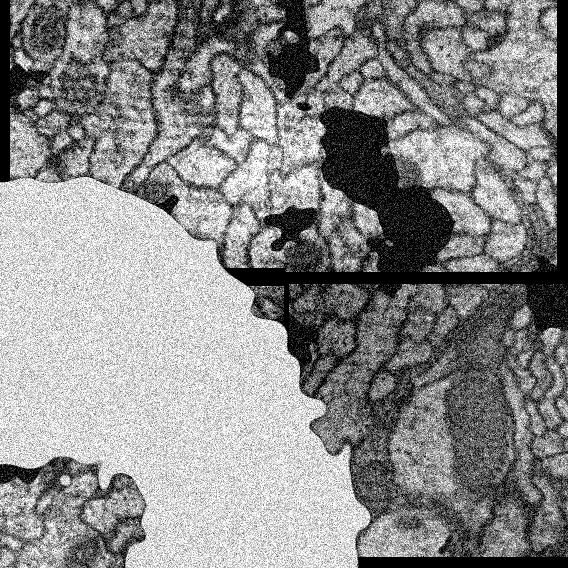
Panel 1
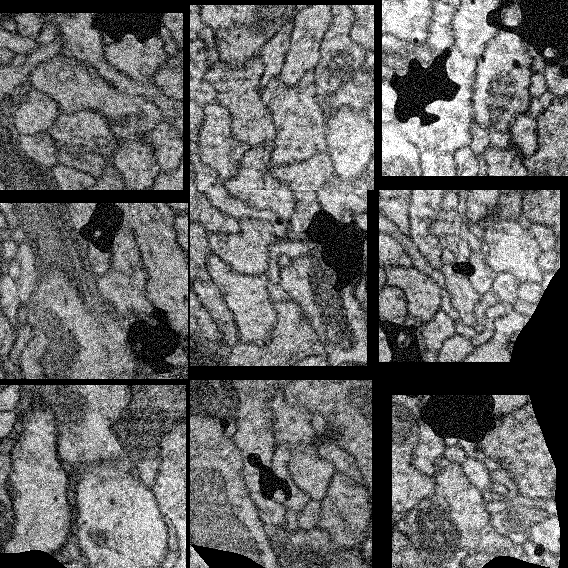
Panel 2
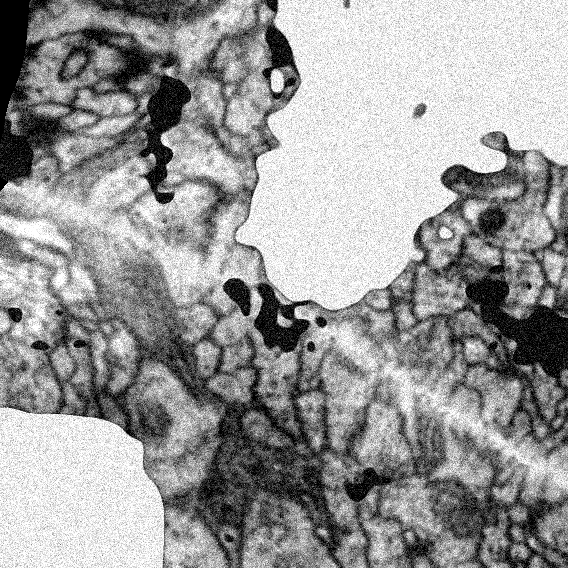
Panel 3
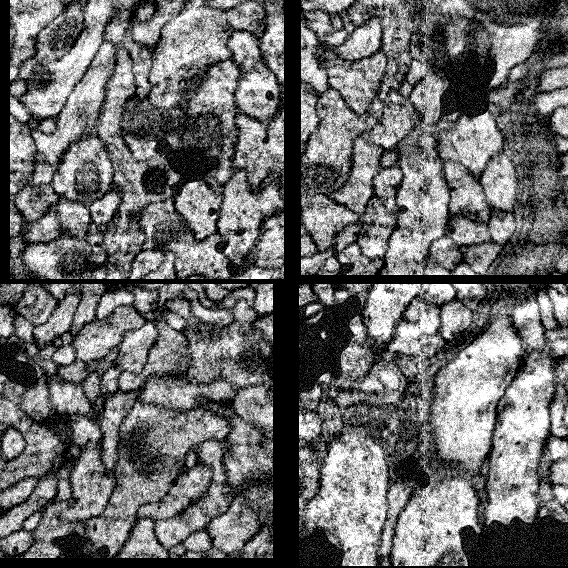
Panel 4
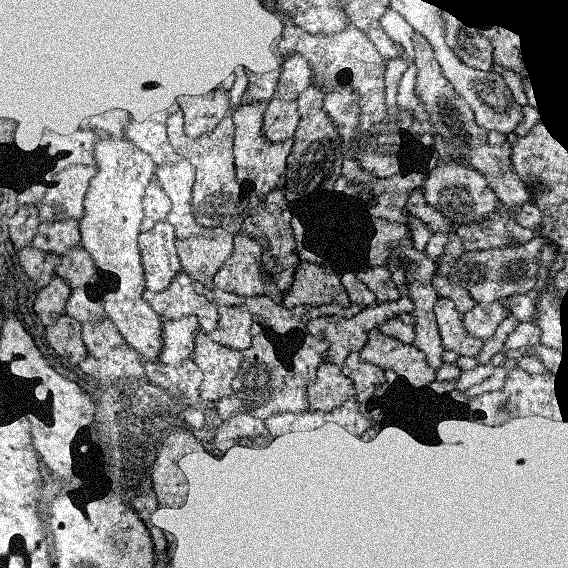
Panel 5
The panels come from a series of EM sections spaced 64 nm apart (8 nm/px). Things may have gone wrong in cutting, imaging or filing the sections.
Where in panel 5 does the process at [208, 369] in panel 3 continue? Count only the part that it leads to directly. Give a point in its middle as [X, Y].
[66, 337]

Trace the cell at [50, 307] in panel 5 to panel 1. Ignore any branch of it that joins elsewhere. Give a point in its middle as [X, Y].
[465, 298]

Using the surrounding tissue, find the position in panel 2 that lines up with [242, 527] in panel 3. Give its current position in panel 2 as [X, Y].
[156, 447]

